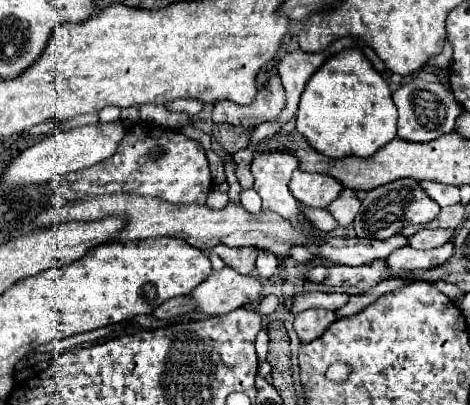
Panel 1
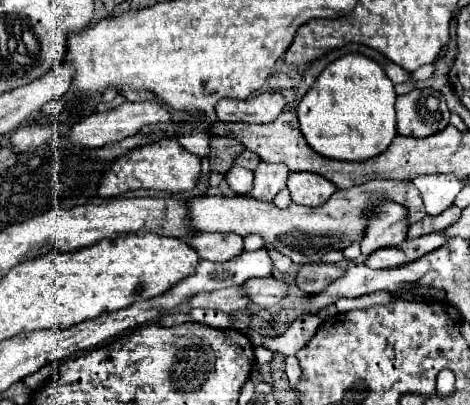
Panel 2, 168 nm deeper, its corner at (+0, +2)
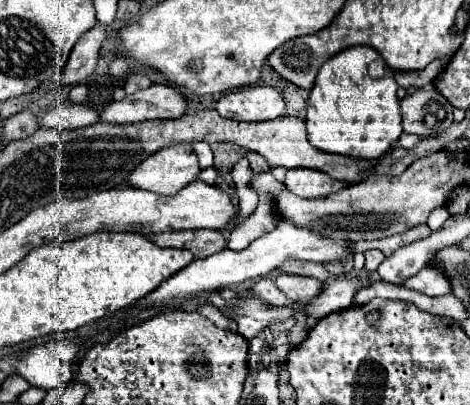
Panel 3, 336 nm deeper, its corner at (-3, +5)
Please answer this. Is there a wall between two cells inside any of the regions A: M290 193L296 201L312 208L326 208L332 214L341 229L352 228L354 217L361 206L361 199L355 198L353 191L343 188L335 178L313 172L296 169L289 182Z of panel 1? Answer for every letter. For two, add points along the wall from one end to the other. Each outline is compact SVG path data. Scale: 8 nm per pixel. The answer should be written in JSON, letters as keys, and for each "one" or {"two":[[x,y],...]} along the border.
{"A":{"two":[[343,188],[335,199],[326,208]]}}

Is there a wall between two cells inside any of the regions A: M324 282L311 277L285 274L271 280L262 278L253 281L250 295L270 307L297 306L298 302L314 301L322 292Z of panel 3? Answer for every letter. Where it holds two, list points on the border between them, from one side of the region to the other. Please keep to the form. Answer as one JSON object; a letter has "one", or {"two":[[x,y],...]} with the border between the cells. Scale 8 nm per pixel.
{"A":{"two":[[274,280],[278,288],[297,302]]}}

